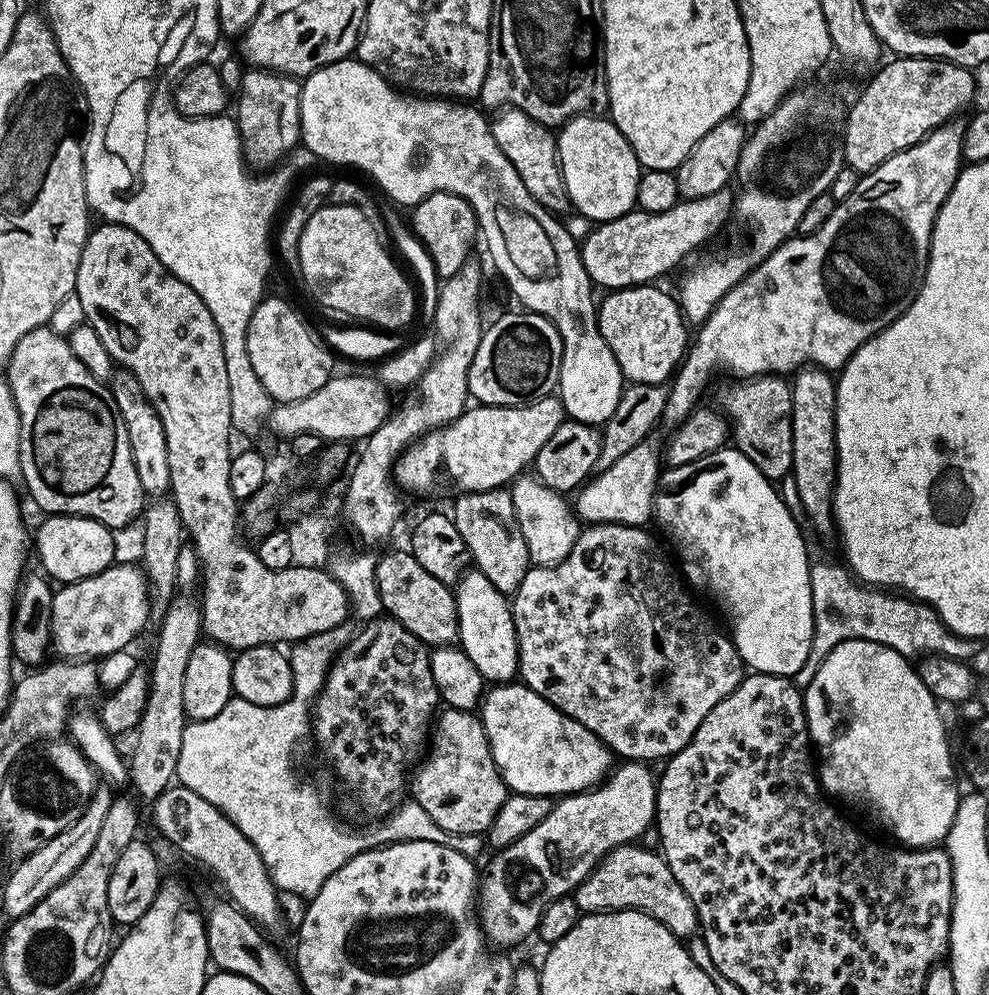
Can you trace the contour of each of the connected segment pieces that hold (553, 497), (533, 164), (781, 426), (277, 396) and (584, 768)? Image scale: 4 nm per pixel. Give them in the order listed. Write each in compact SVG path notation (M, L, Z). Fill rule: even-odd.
M521 474L510 485L514 502L514 518L518 518L518 526L522 530L522 538L526 538L528 559L535 567L549 568L566 558L578 542L582 524L574 515L561 493L550 490L540 483L532 474Z
M508 106L495 113L491 121L494 142L498 142L498 150L510 158L510 166L518 170L522 182L526 182L526 190L543 208L553 214L567 213L570 208L568 191L560 173L560 162L556 159L557 133L547 128L542 122L534 122L530 114Z
M773 374L770 376L754 376L741 379L733 388L728 388L720 396L719 407L726 413L726 419L730 425L730 440L736 449L758 470L767 480L780 482L792 470L792 459L794 458L794 442L792 441L792 431L790 422L792 421L792 385L783 375Z
M269 295L260 301L248 323L246 346L250 354L250 366L258 374L258 382L266 386L273 401L289 404L306 394L314 394L334 374L333 353L319 339L312 337L304 320L278 297Z
M504 682L487 689L480 703L480 717L495 766L511 793L553 798L576 795L596 787L609 775L613 767L612 750L592 731L576 719L562 714L552 703L546 702L541 695L530 690L522 682Z

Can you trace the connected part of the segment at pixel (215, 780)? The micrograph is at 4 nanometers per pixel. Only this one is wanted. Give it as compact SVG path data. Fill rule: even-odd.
M323 632L312 636L309 640L301 640L295 645L296 648L290 652L290 663L292 665L292 693L287 700L274 706L254 706L243 702L229 702L222 706L222 714L205 720L193 720L185 723L182 730L182 750L178 754L178 766L176 767L176 780L179 787L194 790L210 806L214 806L258 850L262 862L268 871L268 877L272 879L272 885L281 893L289 892L292 896L304 896L311 898L322 890L326 878L350 858L362 854L371 848L385 848L388 844L398 842L438 842L439 844L452 844L454 838L422 806L415 798L405 799L396 805L389 816L368 822L365 828L340 828L338 821L332 817L324 796L312 784L300 780L295 772L296 764L292 761L292 755L300 744L300 739L310 732L310 713L314 708L316 695L319 694L324 684L324 677L330 667L332 652L333 633Z

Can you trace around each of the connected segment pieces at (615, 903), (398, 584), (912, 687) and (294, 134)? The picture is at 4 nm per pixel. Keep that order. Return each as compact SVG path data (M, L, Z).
M636 842L623 844L605 854L591 874L576 887L574 895L577 906L584 914L633 908L653 916L681 938L691 937L698 928L694 906L686 890L682 890L678 878L674 878L663 855Z
M411 551L388 552L377 559L376 589L380 595L381 609L406 626L406 630L410 630L410 634L414 634L426 646L452 646L457 643L460 631L453 589L438 582L434 574L426 574Z
M847 640L834 650L818 666L814 678L803 689L804 713L808 723L808 739L814 745L815 751L820 751L818 760L818 779L821 788L829 797L845 796L848 800L865 800L876 811L878 819L884 823L884 828L893 836L893 841L899 842L905 848L931 848L939 845L947 837L950 826L954 822L956 807L960 801L956 792L956 780L952 777L952 752L948 749L948 732L944 729L944 720L940 717L936 697L926 690L926 682L922 682L919 671L910 665L909 657L898 654L893 648L885 644L870 642L869 640Z
M263 70L245 71L238 93L240 101L234 104L234 119L236 129L240 132L240 142L244 146L245 161L253 169L271 169L301 143L300 85L301 81L294 76Z

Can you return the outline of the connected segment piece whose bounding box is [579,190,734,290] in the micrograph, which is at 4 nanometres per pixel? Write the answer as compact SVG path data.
M725 190L706 194L706 198L683 198L670 210L662 210L662 214L633 210L624 216L613 220L597 223L592 232L579 245L582 266L586 266L586 274L592 279L597 289L615 290L617 288L636 288L640 284L651 284L659 281L659 276L667 274L671 268L676 268L695 248L700 248L711 236L716 236L724 228L728 216L734 212L734 196L731 191Z

